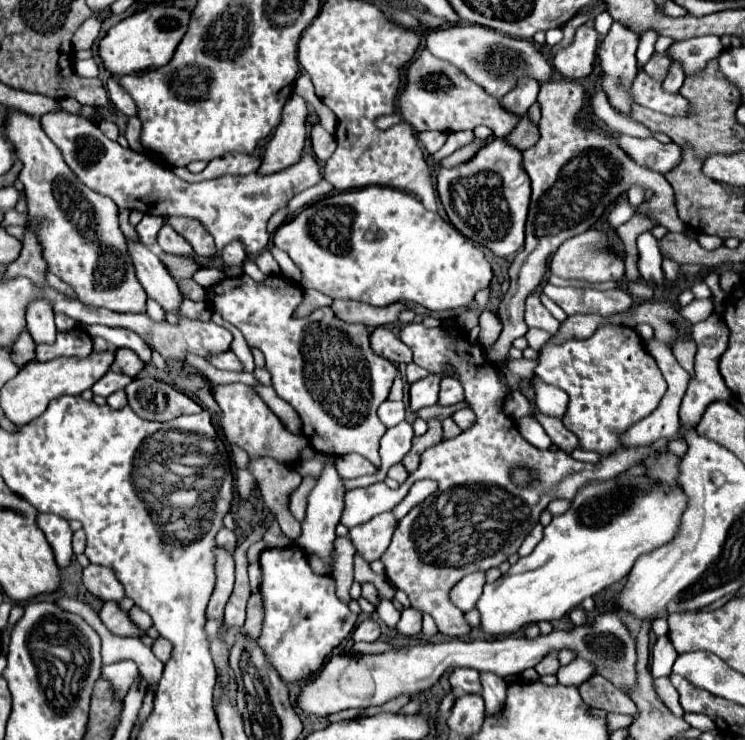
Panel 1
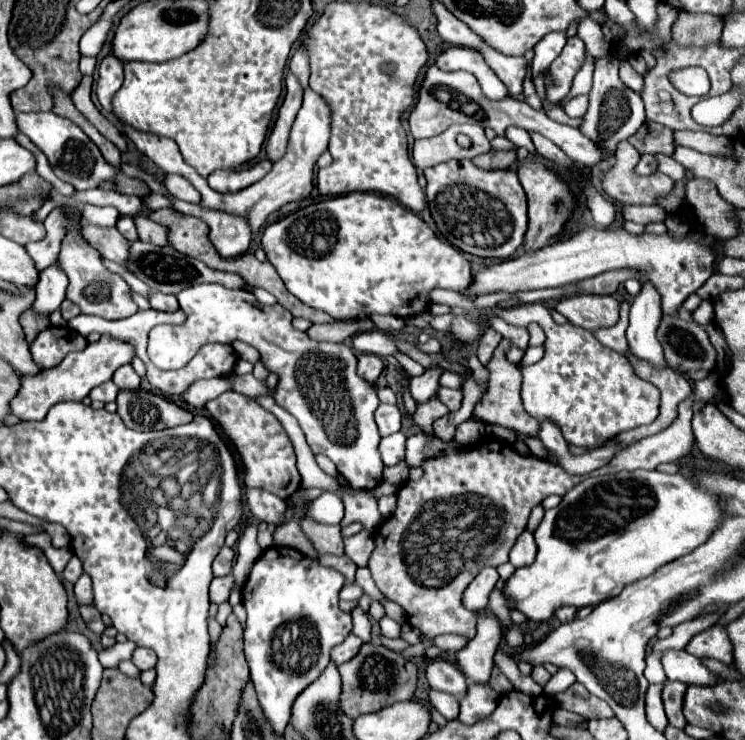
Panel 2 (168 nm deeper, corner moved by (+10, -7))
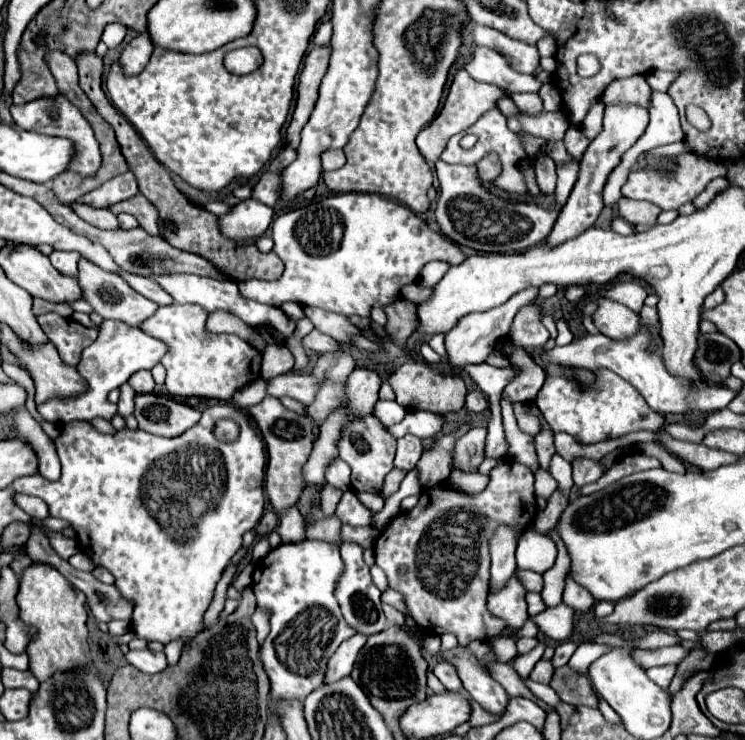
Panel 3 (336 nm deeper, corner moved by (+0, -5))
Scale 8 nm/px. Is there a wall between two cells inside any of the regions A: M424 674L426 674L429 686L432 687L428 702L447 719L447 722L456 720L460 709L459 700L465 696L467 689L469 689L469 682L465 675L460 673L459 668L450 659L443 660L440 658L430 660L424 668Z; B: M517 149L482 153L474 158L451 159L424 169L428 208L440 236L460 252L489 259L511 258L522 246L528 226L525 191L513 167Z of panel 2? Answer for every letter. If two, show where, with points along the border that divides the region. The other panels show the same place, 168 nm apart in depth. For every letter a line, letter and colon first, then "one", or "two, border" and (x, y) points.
A: two, border (432, 690), (447, 692), (458, 700)
B: two, border (472, 158), (479, 166), (488, 169), (497, 167), (508, 168)

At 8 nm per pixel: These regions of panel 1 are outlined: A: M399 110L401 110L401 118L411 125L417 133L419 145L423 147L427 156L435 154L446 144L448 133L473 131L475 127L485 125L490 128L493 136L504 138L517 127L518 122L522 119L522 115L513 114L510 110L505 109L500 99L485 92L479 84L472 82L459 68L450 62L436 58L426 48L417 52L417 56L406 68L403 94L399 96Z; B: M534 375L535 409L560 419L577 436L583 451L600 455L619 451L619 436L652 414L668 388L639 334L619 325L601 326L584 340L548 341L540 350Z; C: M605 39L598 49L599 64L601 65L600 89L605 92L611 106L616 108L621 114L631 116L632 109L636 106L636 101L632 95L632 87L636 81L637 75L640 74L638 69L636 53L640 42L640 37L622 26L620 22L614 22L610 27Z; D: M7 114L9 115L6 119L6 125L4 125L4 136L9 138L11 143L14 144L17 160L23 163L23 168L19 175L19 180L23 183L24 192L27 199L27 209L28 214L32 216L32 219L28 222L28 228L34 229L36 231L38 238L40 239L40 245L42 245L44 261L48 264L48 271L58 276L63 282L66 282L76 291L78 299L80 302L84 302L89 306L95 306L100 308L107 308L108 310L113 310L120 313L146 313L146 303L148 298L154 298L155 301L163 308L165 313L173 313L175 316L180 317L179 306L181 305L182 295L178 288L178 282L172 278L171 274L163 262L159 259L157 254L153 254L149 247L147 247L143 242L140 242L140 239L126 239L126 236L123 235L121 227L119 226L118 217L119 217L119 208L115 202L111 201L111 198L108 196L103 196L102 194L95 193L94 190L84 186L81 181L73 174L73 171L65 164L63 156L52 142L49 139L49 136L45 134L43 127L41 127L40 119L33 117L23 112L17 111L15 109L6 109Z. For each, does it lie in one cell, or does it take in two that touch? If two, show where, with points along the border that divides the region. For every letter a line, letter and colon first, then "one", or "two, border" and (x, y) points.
A: two, border (447, 133), (439, 130), (424, 130), (417, 134)
B: two, border (535, 376), (546, 384), (556, 385), (566, 393), (567, 407), (561, 420)
C: one
D: two, border (126, 239), (126, 247), (134, 268), (134, 274), (148, 297)

